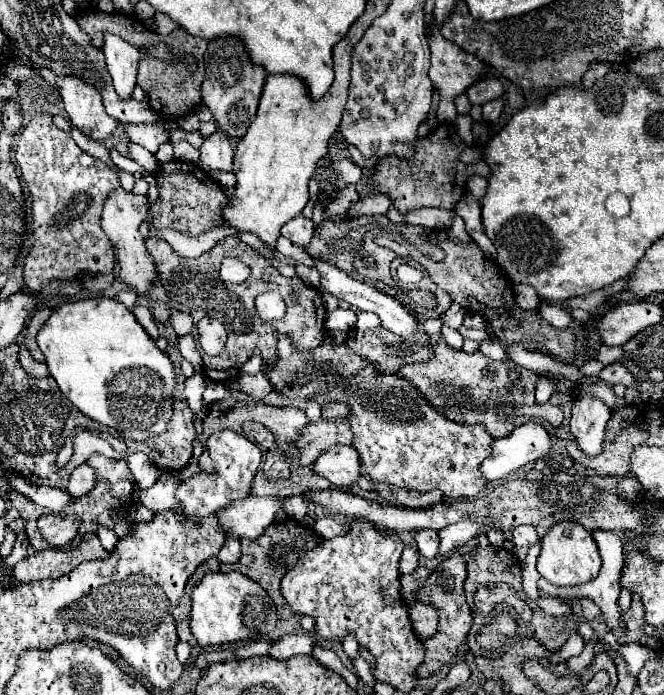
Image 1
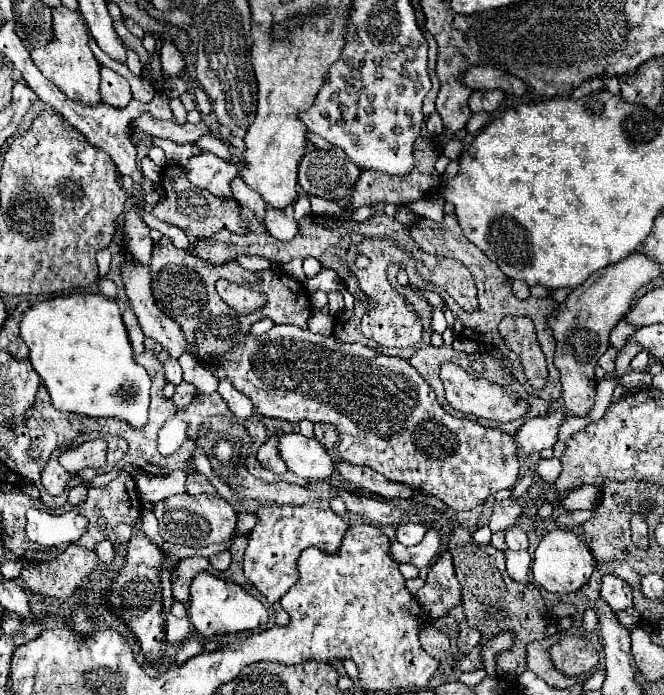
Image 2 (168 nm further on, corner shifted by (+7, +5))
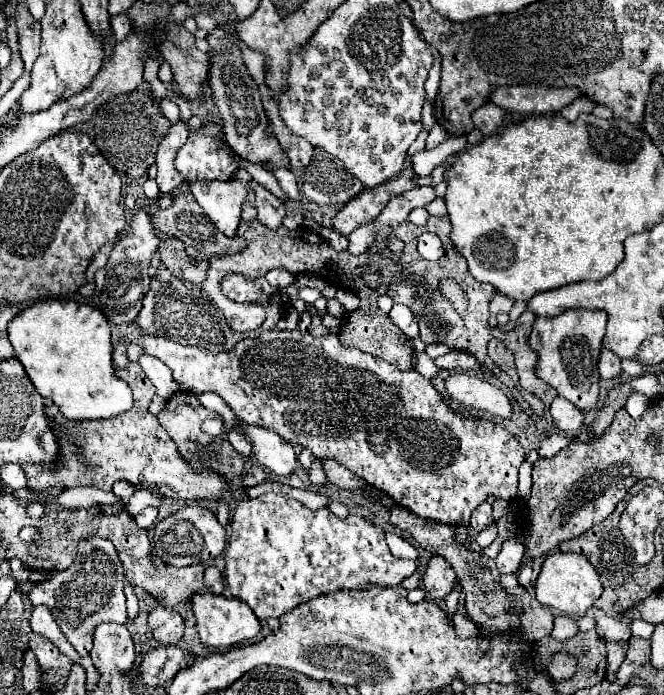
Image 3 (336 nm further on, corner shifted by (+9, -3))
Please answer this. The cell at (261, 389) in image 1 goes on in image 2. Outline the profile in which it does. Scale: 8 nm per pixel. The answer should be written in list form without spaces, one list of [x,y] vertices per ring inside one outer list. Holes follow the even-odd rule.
[[[227,379],[219,381],[219,389],[217,389],[217,391],[219,391],[219,395],[227,401],[229,411],[233,411],[237,417],[241,417],[241,419],[249,419],[249,417],[253,415],[251,399],[245,397],[243,393],[239,393],[239,391],[231,385],[231,381],[227,381]]]

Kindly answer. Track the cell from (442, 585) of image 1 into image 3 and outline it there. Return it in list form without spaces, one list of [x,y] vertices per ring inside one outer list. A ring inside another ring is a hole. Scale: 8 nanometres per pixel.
[[[433,555],[423,575],[423,589],[429,593],[431,599],[445,599],[453,591],[453,587],[455,571],[443,557]]]

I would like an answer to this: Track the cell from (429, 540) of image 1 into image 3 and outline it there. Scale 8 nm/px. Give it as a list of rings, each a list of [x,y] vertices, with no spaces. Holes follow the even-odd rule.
[[[387,533],[387,545],[395,557],[403,557],[403,559],[417,559],[419,557],[417,547],[411,545],[405,537],[401,537],[397,533]]]

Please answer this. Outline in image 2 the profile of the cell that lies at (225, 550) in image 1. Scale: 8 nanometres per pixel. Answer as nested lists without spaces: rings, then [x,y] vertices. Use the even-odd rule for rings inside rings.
[[[229,551],[217,553],[217,555],[209,557],[209,561],[211,561],[211,565],[213,565],[217,571],[225,571],[225,569],[229,567],[229,563],[231,563],[231,553],[229,553]]]

